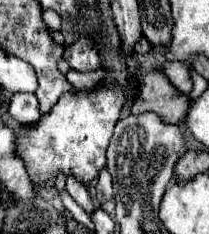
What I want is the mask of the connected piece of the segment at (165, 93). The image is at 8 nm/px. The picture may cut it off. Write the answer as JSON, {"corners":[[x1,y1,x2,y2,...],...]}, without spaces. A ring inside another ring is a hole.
{"corners":[[144,70,138,74,140,92,132,104,134,114,152,110,164,118,164,122,178,124,186,118,192,98,180,92,172,82,158,70]]}

